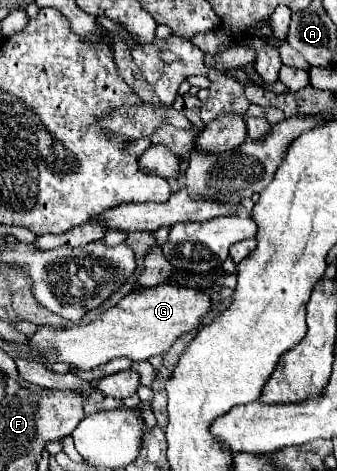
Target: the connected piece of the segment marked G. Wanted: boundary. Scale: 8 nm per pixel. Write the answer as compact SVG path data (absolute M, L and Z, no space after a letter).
M162 284L150 290L128 294L114 308L108 308L90 324L78 324L68 330L40 326L32 336L32 344L44 352L44 360L74 364L80 370L92 370L110 362L112 358L122 356L140 362L154 354L164 354L182 334L198 328L210 310L212 304L206 292L178 284Z

